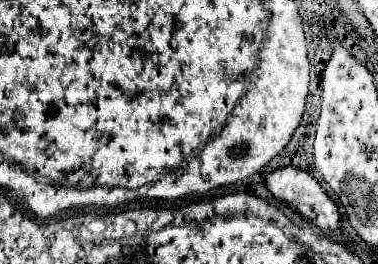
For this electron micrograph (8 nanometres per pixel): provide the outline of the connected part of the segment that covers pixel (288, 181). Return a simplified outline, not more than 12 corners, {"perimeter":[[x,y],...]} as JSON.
{"perimeter":[[287,166],[265,176],[267,190],[289,206],[319,212],[321,230],[339,228],[339,212],[321,184]]}

